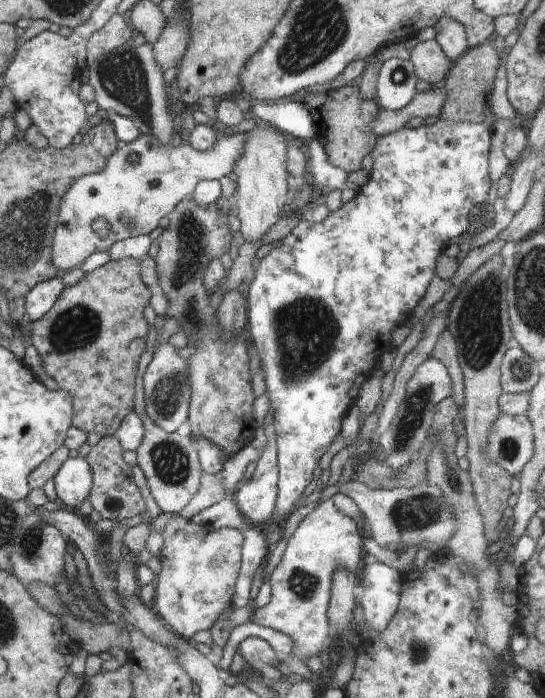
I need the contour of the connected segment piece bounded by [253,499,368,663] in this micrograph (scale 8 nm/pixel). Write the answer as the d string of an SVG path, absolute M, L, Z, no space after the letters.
M328 499L320 502L311 513L300 522L299 528L288 538L287 549L281 562L277 565L269 577L271 586L270 602L263 607L255 609L254 622L260 626L270 626L278 632L284 632L294 642L293 653L304 663L312 656L320 656L324 650L328 651L331 641L336 637L337 630L329 623L327 610L331 599L332 575L338 569L348 569L356 574L360 560L368 559L364 548L362 532L356 527L356 523L344 514Z

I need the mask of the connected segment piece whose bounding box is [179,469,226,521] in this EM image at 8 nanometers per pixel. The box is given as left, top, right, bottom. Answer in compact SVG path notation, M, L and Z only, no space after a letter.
M202 469L200 478L201 485L198 494L179 512L179 516L187 521L190 521L192 516L198 514L201 510L204 510L204 508L220 502L226 496L221 471L213 474Z

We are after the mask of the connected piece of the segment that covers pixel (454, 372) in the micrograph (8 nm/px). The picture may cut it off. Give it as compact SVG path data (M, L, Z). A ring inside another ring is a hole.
M447 328L439 335L431 356L442 362L446 367L451 378L451 397L457 404L459 414L464 414L465 388L463 374L458 362L457 346L454 337Z

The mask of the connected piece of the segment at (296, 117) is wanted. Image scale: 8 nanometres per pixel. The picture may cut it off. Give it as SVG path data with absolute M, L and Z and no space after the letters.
M250 100L251 116L273 125L279 131L285 128L298 137L299 140L311 140L316 134L315 124L310 115L300 107L288 106L284 108L282 101L273 102Z

